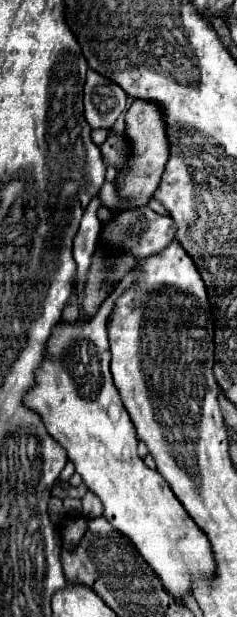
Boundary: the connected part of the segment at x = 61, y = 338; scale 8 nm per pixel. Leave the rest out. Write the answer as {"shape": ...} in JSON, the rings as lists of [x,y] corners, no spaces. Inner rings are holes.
{"shape":[[[105,300],[99,312],[83,322],[63,324],[59,322],[49,340],[43,354],[43,362],[35,370],[35,384],[31,392],[23,398],[27,408],[39,412],[47,432],[53,436],[57,444],[67,450],[67,458],[73,462],[75,472],[81,474],[83,484],[101,498],[105,506],[105,518],[127,536],[135,548],[141,552],[145,562],[157,572],[167,592],[173,598],[185,598],[191,592],[193,580],[205,576],[209,578],[215,572],[215,560],[211,554],[211,546],[207,542],[205,532],[199,532],[199,526],[185,512],[181,502],[175,498],[171,488],[165,484],[163,476],[157,470],[145,466],[145,462],[137,454],[137,434],[131,424],[131,418],[121,404],[119,392],[113,384],[109,372],[109,340],[107,340],[107,318],[113,308],[113,300]]]}

